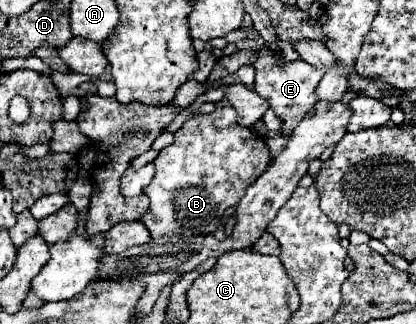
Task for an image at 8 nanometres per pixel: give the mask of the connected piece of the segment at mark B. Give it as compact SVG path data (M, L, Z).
M226 106L226 108L216 108L210 114L192 116L174 134L174 144L162 148L154 160L156 174L152 182L144 188L144 194L150 198L150 208L140 218L140 222L148 228L152 238L174 236L174 234L178 236L214 234L226 210L236 206L244 198L246 188L256 182L256 176L260 176L268 164L270 164L270 152L264 138L248 128L242 128L236 122L234 108Z

